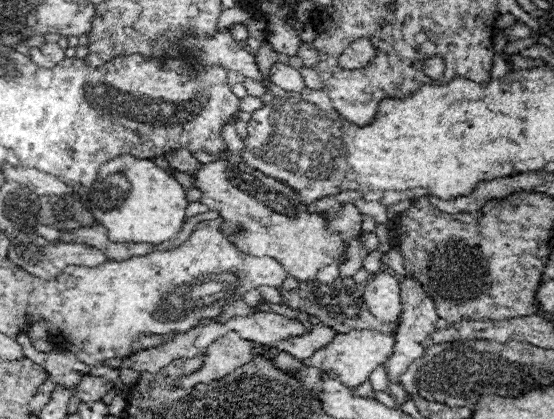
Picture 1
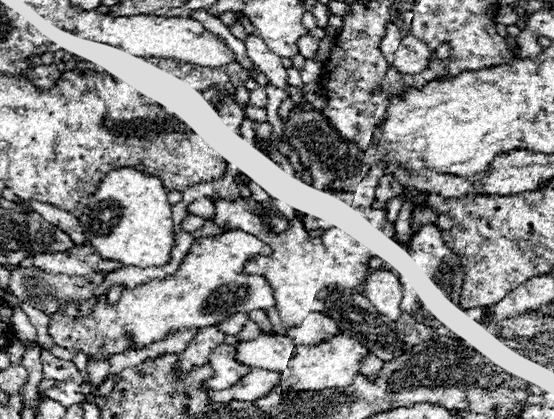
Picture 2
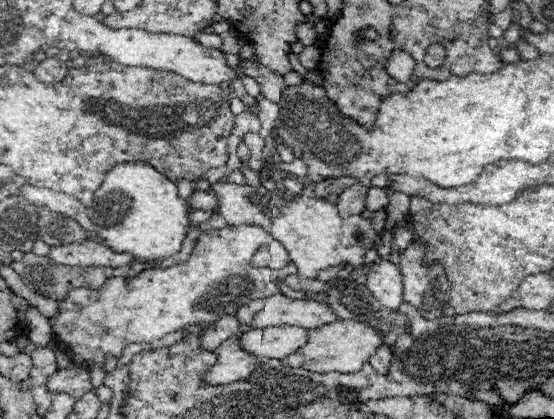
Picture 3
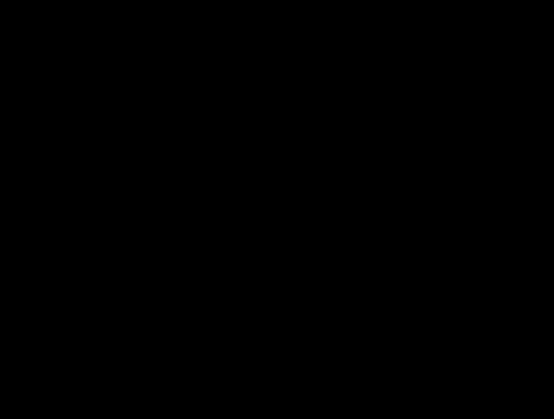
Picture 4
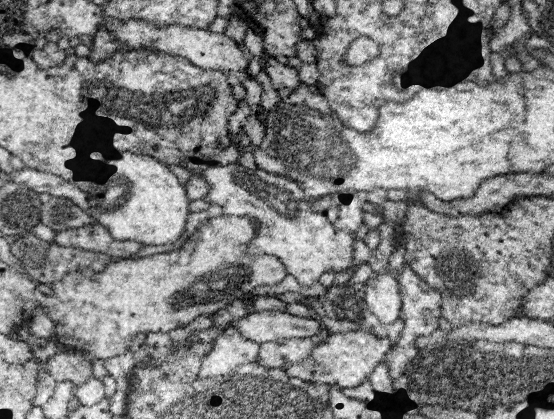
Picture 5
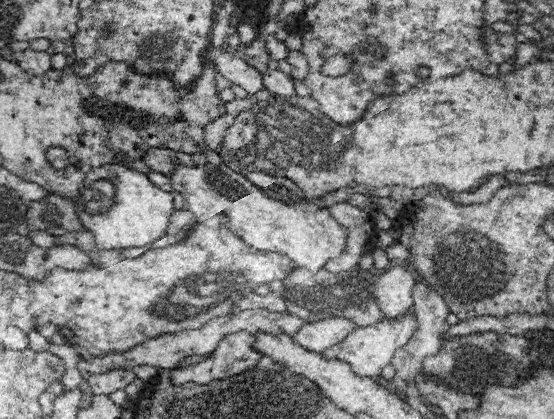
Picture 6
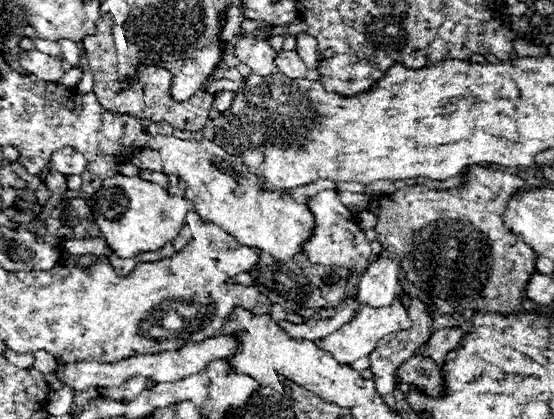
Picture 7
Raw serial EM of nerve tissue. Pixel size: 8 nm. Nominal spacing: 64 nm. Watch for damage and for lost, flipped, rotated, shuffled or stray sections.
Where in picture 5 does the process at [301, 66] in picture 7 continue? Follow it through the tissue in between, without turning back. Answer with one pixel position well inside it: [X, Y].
[283, 77]

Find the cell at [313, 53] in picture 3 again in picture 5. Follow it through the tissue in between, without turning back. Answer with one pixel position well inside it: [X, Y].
[308, 72]

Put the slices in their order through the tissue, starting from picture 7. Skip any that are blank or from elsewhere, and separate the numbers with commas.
7, 6, 1, 5, 3, 2

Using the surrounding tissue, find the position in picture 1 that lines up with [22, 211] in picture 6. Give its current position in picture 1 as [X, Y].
[34, 205]

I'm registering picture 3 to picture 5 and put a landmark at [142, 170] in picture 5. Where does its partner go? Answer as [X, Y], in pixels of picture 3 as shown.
[140, 184]

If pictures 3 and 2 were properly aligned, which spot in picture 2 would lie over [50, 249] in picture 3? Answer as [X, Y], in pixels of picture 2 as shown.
[40, 257]

